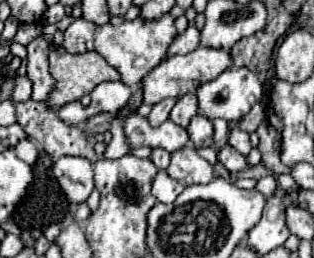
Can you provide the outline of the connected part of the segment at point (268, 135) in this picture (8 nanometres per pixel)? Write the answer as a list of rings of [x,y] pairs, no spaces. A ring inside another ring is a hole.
[[[264,119],[258,127],[258,135],[260,135],[260,153],[262,153],[262,163],[274,173],[274,175],[282,175],[282,173],[290,173],[290,169],[280,161],[280,135],[278,131],[274,131],[274,127],[268,125],[268,121]]]

